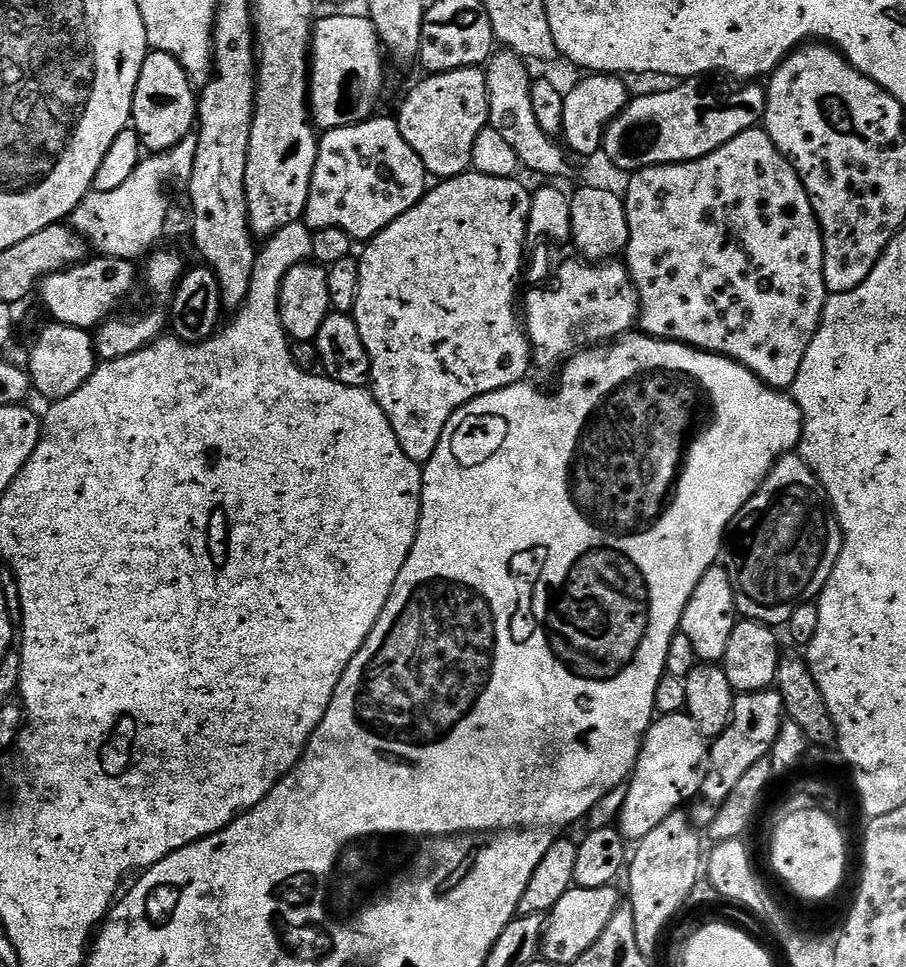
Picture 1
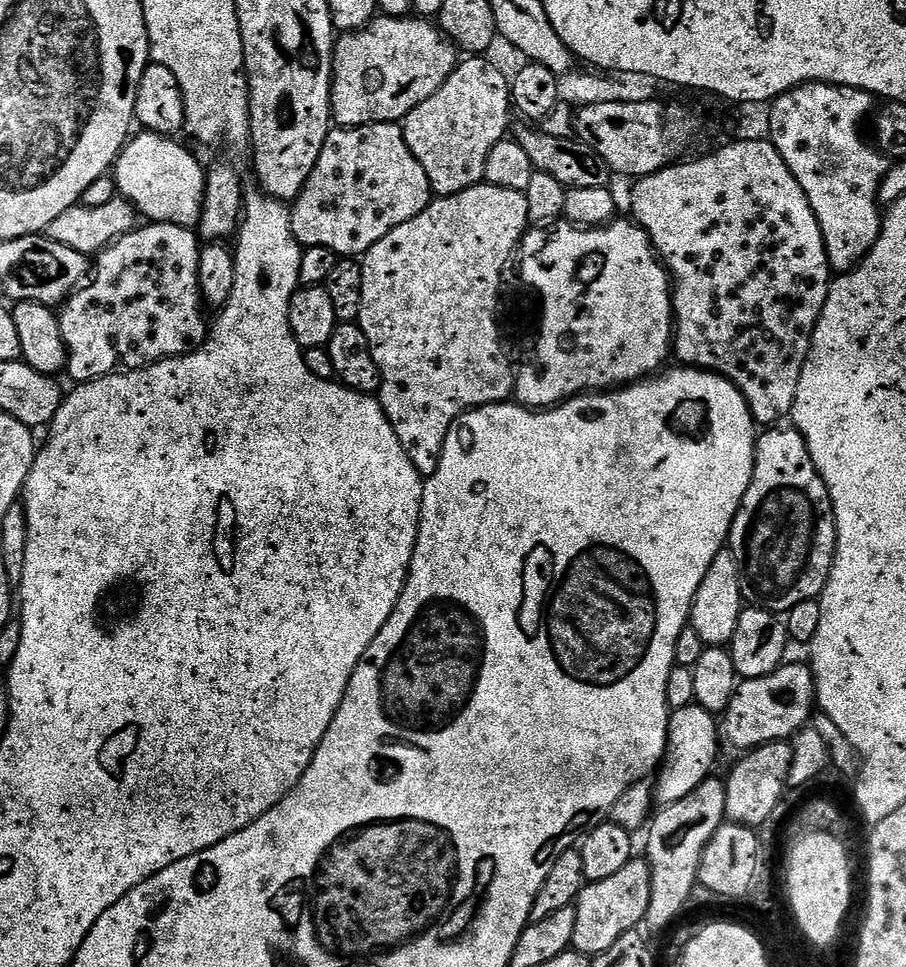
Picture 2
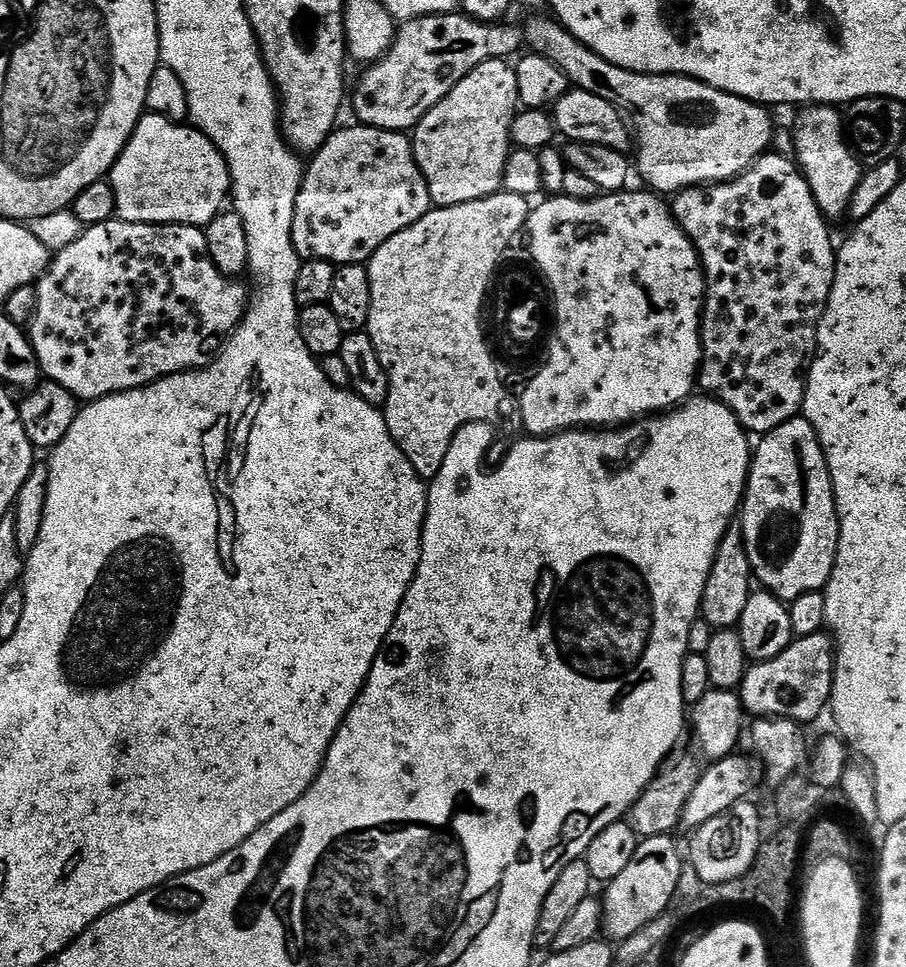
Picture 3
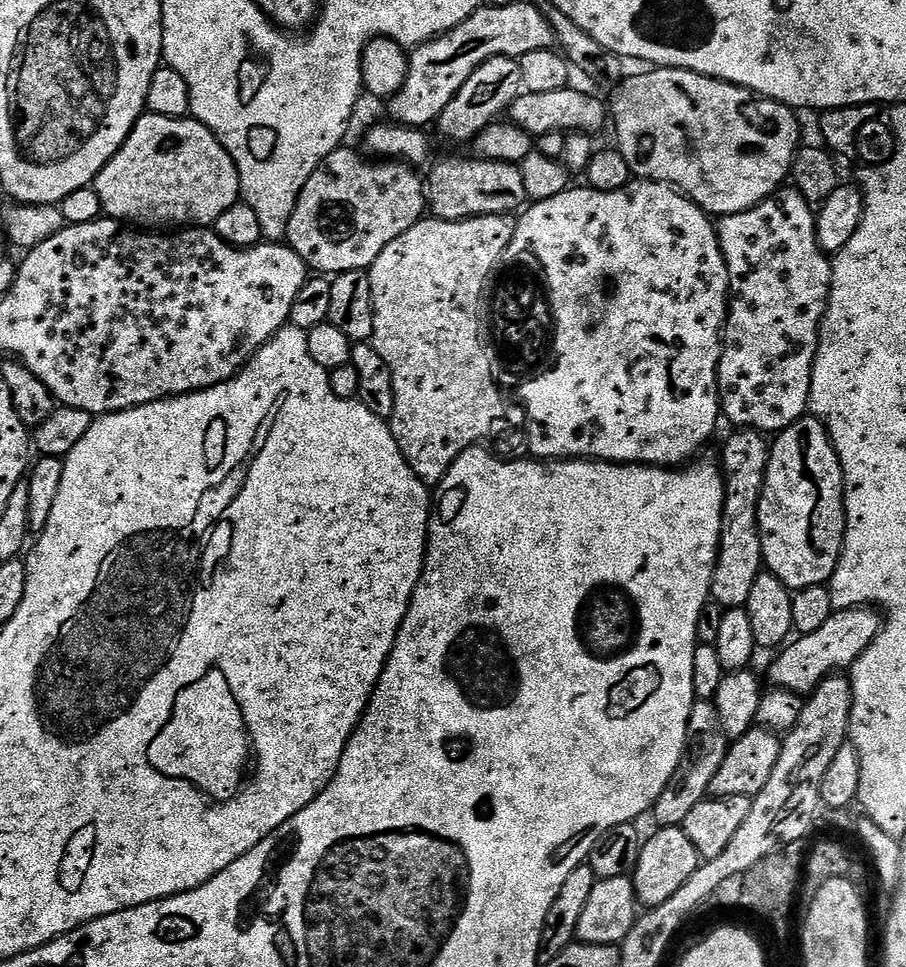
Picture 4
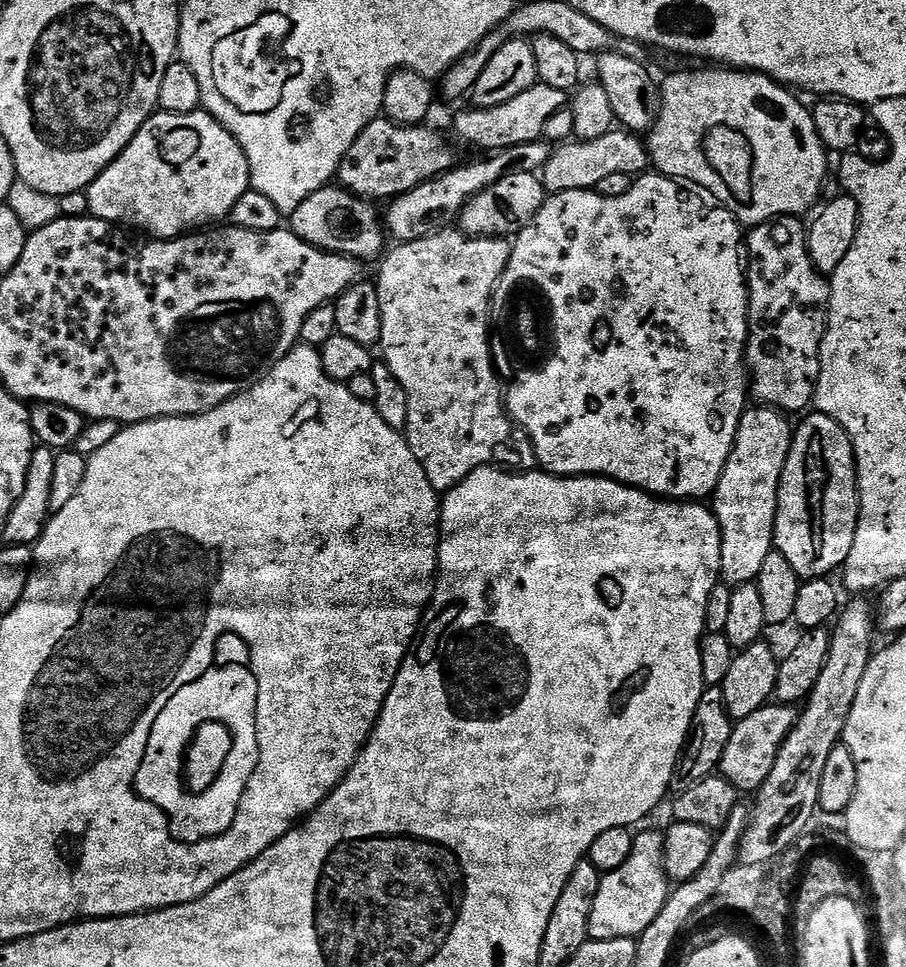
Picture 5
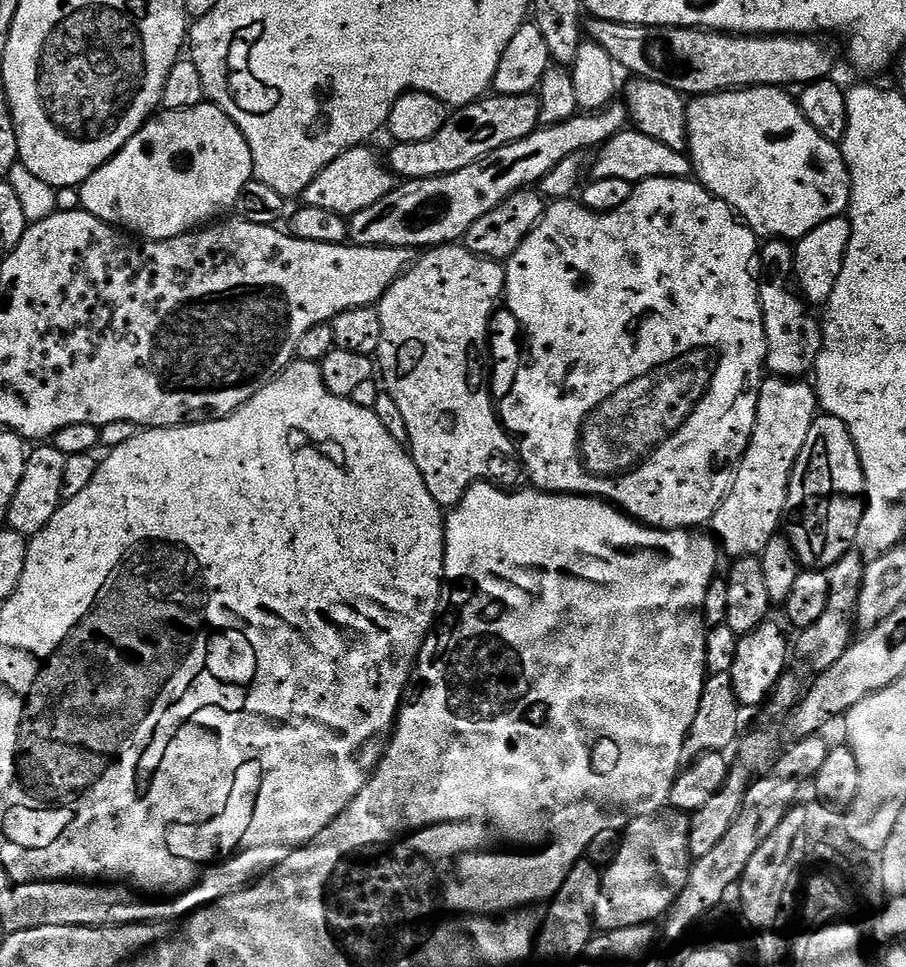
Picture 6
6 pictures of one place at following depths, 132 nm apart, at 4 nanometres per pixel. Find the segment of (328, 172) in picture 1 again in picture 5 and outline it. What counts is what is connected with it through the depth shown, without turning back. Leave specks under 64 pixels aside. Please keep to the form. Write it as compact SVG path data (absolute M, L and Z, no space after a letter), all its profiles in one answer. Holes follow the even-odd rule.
M339 186L319 188L302 202L302 206L298 206L298 210L294 210L290 218L290 231L299 240L304 240L323 252L351 256L352 259L361 262L372 259L375 261L385 251L386 236L382 231L381 213L376 213L372 208L375 207L369 201L354 196Z

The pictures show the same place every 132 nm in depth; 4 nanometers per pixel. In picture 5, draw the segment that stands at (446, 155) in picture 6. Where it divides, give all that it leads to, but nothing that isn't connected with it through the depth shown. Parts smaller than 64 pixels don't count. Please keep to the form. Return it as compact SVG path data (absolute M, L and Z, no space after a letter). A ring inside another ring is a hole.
M536 83L530 90L522 90L518 98L510 98L510 102L502 102L502 106L493 108L469 107L468 112L460 112L452 124L452 132L470 148L481 148L481 153L491 154L502 148L518 146L522 142L534 142L544 135L546 121L560 108L569 103L567 92L554 90L554 86Z

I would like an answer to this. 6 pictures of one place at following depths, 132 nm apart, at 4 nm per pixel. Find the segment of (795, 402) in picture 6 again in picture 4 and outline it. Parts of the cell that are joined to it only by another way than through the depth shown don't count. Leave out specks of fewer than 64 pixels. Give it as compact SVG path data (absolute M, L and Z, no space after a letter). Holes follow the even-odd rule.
M736 430L724 444L724 517L720 535L720 553L712 575L711 599L721 608L743 608L750 598L750 589L764 568L764 555L758 526L758 506L768 469L770 444L755 430Z

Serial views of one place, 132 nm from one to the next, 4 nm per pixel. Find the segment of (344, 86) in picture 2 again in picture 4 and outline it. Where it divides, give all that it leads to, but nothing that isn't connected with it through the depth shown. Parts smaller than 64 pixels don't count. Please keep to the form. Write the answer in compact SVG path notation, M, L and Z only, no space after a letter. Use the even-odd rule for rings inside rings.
M517 2L514 6L477 8L466 22L454 26L446 34L427 40L411 49L408 57L408 74L402 90L387 101L386 108L393 121L410 128L427 129L427 124L435 125L439 121L442 110L450 106L450 102L466 86L470 74L478 70L490 58L495 56L511 56L519 58L534 50L546 50L556 44L556 35L540 13L535 3Z

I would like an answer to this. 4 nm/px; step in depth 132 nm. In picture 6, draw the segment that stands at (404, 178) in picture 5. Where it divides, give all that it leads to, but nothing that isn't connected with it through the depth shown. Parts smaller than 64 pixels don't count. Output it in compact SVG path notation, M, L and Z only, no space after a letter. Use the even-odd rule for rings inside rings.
M372 146L351 148L343 152L330 166L323 168L306 186L302 194L302 200L307 207L314 210L330 210L330 214L338 214L345 218L351 218L358 214L358 210L366 210L366 206L374 206L374 202L382 202L386 194L390 194L398 183L388 167L385 157L380 156L372 149Z

